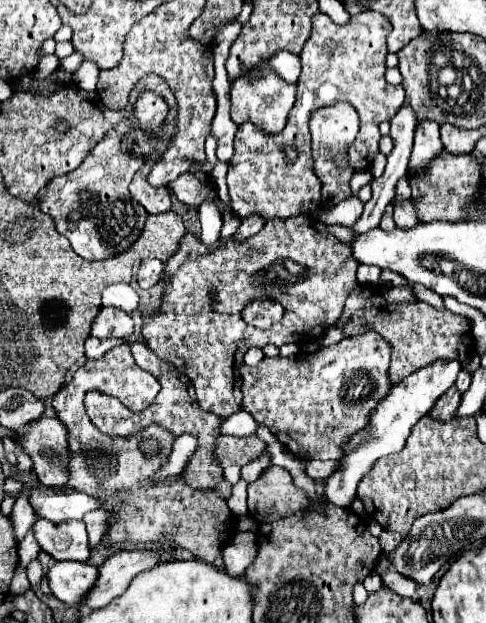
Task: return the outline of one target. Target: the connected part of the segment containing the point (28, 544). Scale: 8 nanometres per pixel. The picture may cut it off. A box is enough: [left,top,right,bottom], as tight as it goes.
[18,528,40,566]

